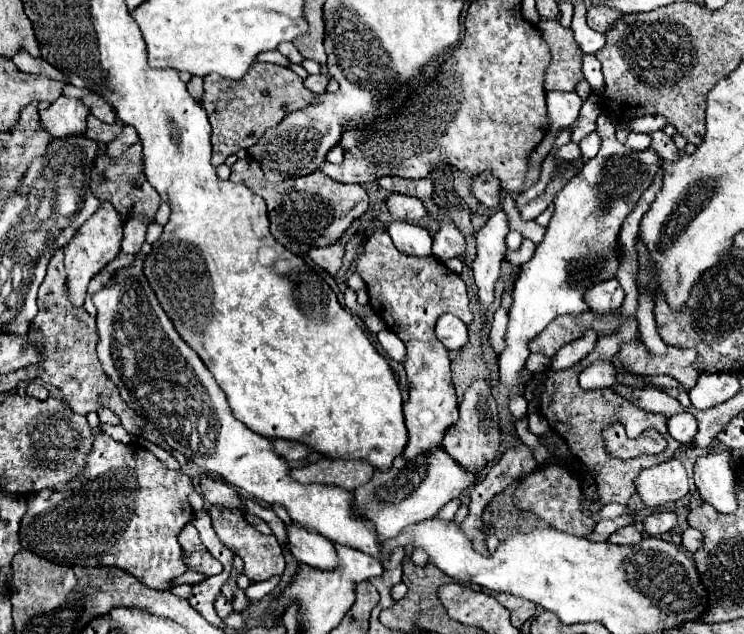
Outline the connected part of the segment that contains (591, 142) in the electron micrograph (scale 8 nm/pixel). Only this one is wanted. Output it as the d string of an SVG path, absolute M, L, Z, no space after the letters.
M591 132L589 136L585 136L585 138L579 142L579 146L581 146L581 152L583 152L583 160L591 160L591 158L595 158L597 152L599 152L601 138L599 138L597 132Z

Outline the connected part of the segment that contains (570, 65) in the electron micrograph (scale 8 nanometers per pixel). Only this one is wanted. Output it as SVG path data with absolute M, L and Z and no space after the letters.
M539 20L537 24L543 40L551 52L551 64L545 70L545 90L575 90L575 84L583 80L581 72L581 50L573 40L573 32L563 28L557 20Z

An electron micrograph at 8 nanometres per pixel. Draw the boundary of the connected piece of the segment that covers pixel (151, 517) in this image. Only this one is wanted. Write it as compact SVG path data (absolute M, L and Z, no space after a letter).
M101 432L95 436L87 466L73 482L63 488L45 488L27 500L27 512L23 514L19 528L19 542L25 550L55 564L115 566L129 572L149 588L167 590L169 580L187 570L181 560L183 552L177 536L193 516L187 502L189 492L193 492L193 482L181 470L169 470L149 450L141 446L137 448L135 444L121 444Z

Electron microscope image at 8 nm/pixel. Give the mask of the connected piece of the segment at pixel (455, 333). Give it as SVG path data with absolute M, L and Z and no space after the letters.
M443 314L437 320L435 336L443 342L443 346L447 350L455 352L455 350L461 350L467 344L467 326L457 316Z

